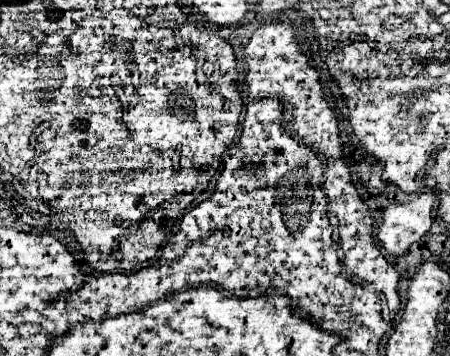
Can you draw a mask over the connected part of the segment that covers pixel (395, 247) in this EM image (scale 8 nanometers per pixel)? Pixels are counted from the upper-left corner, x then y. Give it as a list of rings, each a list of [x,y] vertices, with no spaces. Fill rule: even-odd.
[[[426,192],[406,204],[388,204],[382,210],[382,224],[376,230],[380,244],[390,254],[406,254],[412,242],[418,242],[432,224],[434,194]]]

